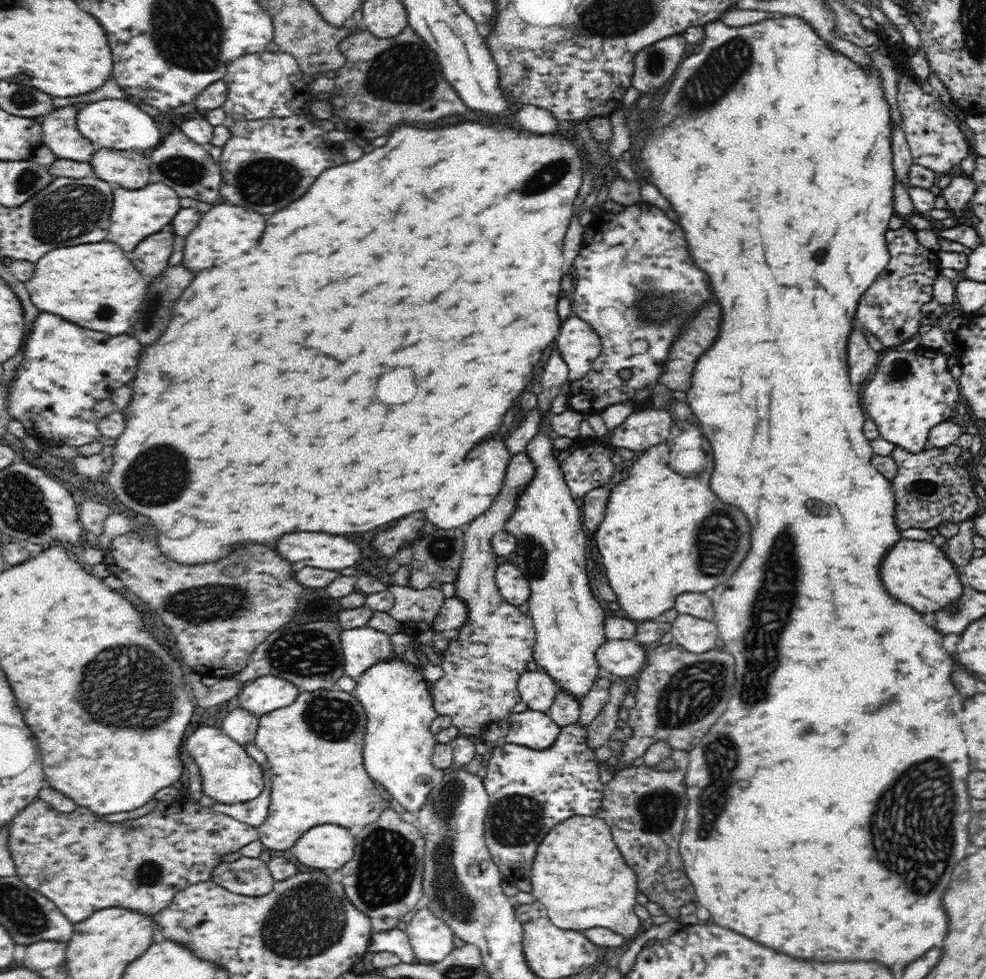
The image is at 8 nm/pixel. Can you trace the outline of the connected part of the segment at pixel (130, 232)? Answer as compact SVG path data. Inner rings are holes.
M148 183L144 188L113 189L113 207L108 228L108 240L116 242L122 250L134 250L142 239L164 230L181 209L180 195L164 183Z

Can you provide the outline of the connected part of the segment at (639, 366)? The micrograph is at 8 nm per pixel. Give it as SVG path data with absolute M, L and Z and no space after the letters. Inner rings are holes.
M643 201L625 206L618 212L594 212L591 222L585 227L572 274L572 312L596 331L601 340L601 352L592 361L590 372L571 382L567 402L571 410L594 416L610 404L634 401L636 390L658 384L672 340L676 340L682 324L712 298L712 292L708 276L692 264L680 226L676 226L658 207Z

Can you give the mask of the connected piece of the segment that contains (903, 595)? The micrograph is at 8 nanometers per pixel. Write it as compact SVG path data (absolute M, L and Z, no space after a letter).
M900 540L892 547L882 563L882 582L888 592L900 602L910 605L925 617L955 603L965 591L963 576L944 554L944 551L929 540Z

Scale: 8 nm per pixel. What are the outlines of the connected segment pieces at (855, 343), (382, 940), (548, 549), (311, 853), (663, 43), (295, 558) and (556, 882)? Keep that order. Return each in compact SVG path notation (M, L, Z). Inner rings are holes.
M857 325L848 337L849 377L855 387L866 382L878 364L878 351L868 345L864 334L865 330Z
M397 928L371 935L368 951L373 954L396 955L402 963L418 962L406 931Z
M540 431L527 444L527 453L535 462L536 474L516 501L516 512L508 520L505 530L512 532L518 541L514 562L530 587L527 602L529 616L534 621L536 633L532 658L538 667L540 666L540 670L552 677L552 681L560 690L572 695L580 703L586 694L594 689L595 682L598 680L600 666L595 654L608 640L604 628L607 615L603 603L592 592L592 578L588 576L591 574L590 536L584 529L581 509L576 506L574 497L564 482L564 475L558 465L557 453L553 450L552 443L553 441Z
M322 824L307 830L294 844L293 853L304 866L330 873L352 860L355 846L350 829Z
M682 34L665 37L640 50L633 61L631 86L640 91L641 95L662 86L678 70L686 45L686 38Z
M296 532L280 538L276 544L280 556L294 564L306 564L320 570L343 571L345 568L355 567L360 563L360 546L344 536L328 536L322 532Z
M572 816L563 823L556 824L552 832L542 840L536 860L532 864L532 894L548 910L548 916L558 928L571 931L585 931L589 928L606 926L625 938L625 948L630 941L643 933L644 923L634 914L637 905L637 876L632 868L624 864L620 850L612 842L612 832L606 821L597 816Z

